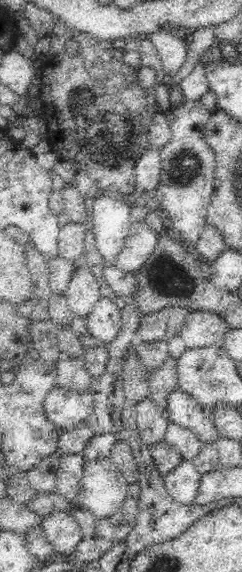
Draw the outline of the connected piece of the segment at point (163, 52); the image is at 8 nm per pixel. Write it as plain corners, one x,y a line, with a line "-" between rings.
160,29
148,36
157,49
166,74
178,72
186,60
184,35
174,30

